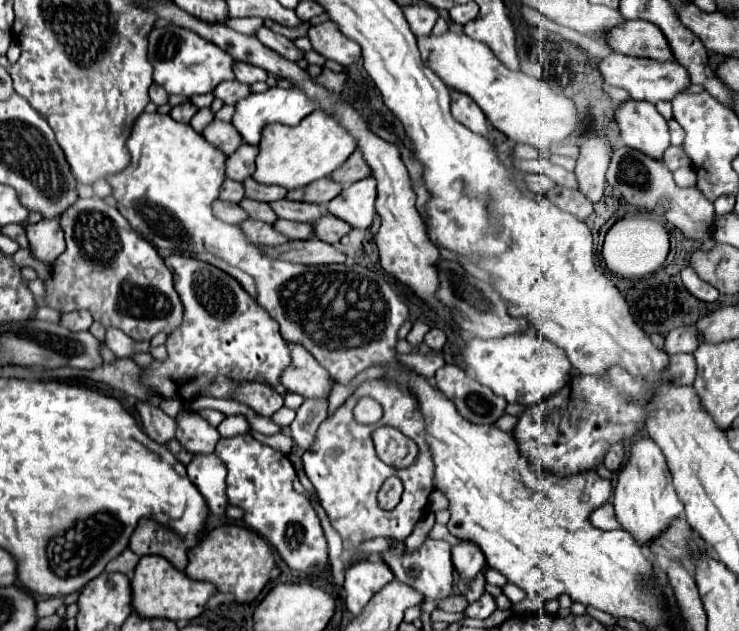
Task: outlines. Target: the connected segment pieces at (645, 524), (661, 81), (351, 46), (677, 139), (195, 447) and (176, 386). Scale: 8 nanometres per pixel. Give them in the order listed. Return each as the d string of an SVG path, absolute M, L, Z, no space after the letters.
M640 434L636 436L630 454L618 472L618 482L614 488L614 500L616 508L616 518L624 530L628 530L640 544L650 542L654 536L666 530L666 524L684 512L682 502L678 494L674 492L672 480L670 480L670 470L666 466L666 458L658 444L650 440L650 436Z
M612 54L604 60L600 60L598 66L600 66L598 68L600 74L604 76L604 80L608 84L624 88L630 92L630 96L634 100L644 100L650 104L658 104L660 100L672 102L678 94L686 92L688 86L692 84L688 70L674 60L658 62L658 60L650 60L650 58L634 58L634 56L624 56L624 54Z
M326 20L318 26L310 26L308 40L320 56L334 60L342 66L352 66L360 60L358 44L354 44L354 40L348 40L346 36L342 36L342 32L338 32L336 24L330 20Z
M670 120L668 128L670 128L670 136L672 136L672 146L682 146L682 142L684 142L682 126L676 120Z
M182 410L176 416L176 440L192 454L210 454L220 440L220 434L198 412Z
M172 254L164 258L174 272L174 284L184 304L184 322L168 340L168 360L154 362L144 368L144 384L162 394L162 382L170 380L172 388L164 392L166 398L184 398L186 402L204 394L206 386L216 376L230 376L234 380L256 380L278 386L278 378L290 366L290 352L280 336L278 322L240 286L240 282L220 268L198 258Z

